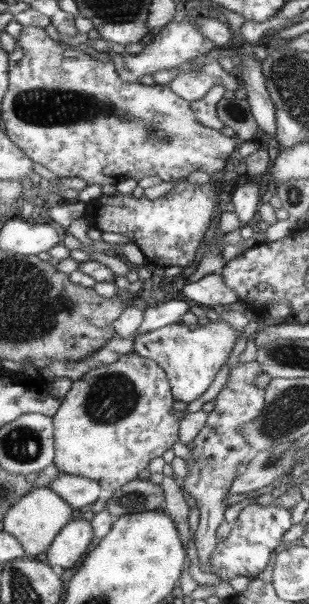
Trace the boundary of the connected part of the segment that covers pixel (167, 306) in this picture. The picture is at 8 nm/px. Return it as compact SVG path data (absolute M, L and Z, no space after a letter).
M185 301L161 302L157 305L143 306L144 319L142 325L137 329L136 333L151 333L153 330L161 327L179 324L185 313L189 312L191 304Z

